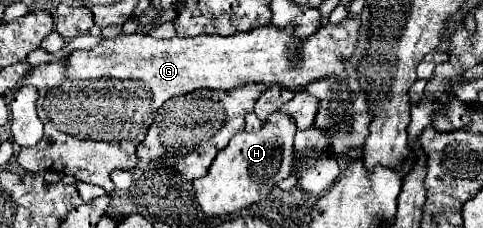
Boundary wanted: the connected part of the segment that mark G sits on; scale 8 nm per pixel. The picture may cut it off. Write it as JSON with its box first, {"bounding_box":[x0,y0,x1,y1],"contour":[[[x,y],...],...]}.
{"bounding_box":[18,17,362,191],"contour":[[[346,17],[340,23],[320,25],[314,35],[302,39],[294,53],[298,55],[296,63],[290,63],[290,47],[296,41],[294,27],[276,27],[266,25],[254,31],[236,33],[230,37],[222,35],[196,35],[196,37],[172,37],[172,39],[154,39],[150,35],[118,35],[114,39],[100,39],[98,45],[90,49],[76,49],[62,61],[50,61],[36,65],[26,77],[26,85],[34,85],[40,93],[38,97],[38,117],[44,123],[44,137],[38,145],[20,149],[18,165],[30,173],[56,171],[72,175],[78,181],[98,185],[104,191],[114,191],[110,173],[114,169],[134,169],[138,163],[136,149],[146,137],[150,123],[154,121],[156,111],[172,97],[186,95],[198,89],[218,89],[232,91],[250,83],[264,85],[282,85],[292,91],[302,91],[306,85],[326,79],[340,77],[346,79],[344,61],[348,61],[356,49],[360,37],[362,21],[358,17]]]}

